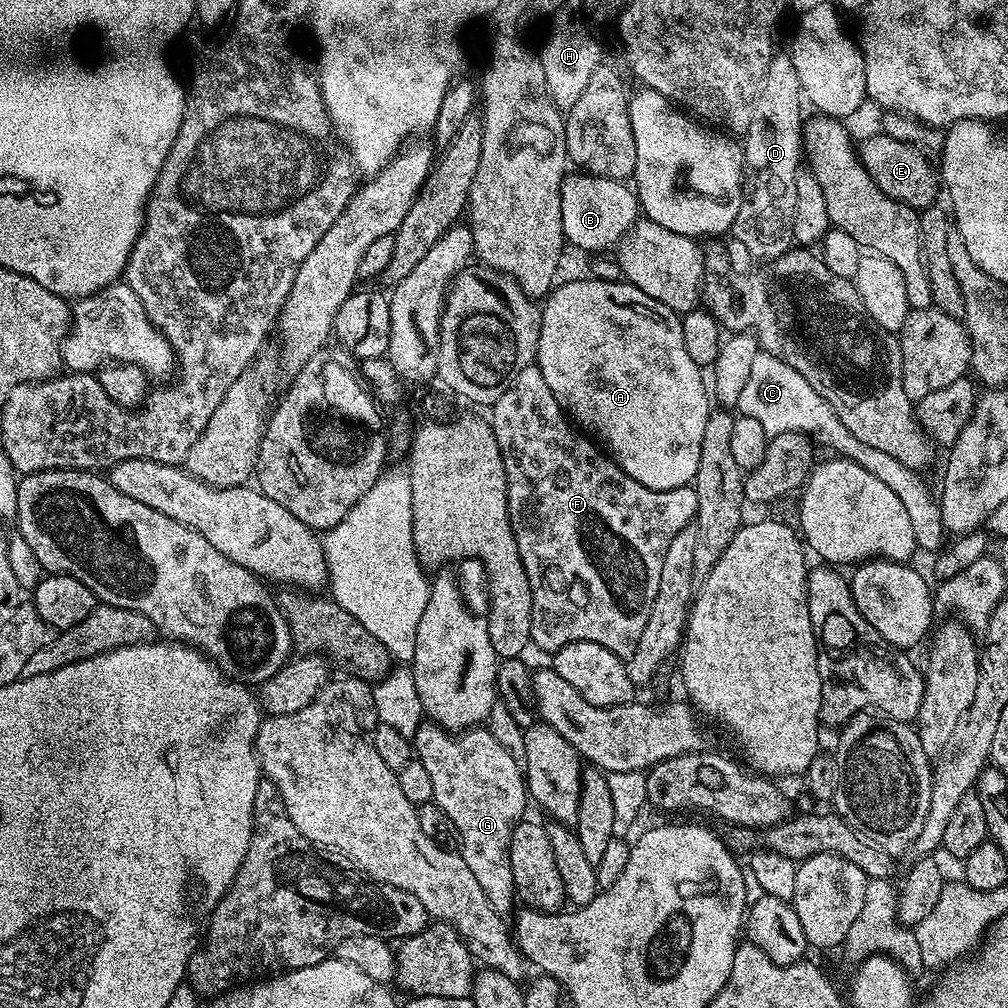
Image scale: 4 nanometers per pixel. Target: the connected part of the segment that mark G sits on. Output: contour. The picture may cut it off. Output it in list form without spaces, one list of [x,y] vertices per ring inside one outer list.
[[[431,722],[421,723],[414,752],[433,783],[432,800],[456,828],[458,851],[470,866],[470,874],[482,886],[493,910],[507,917],[513,911],[512,900],[517,899],[510,870],[510,838],[525,815],[524,803],[530,800],[521,765],[484,726],[453,734]]]

